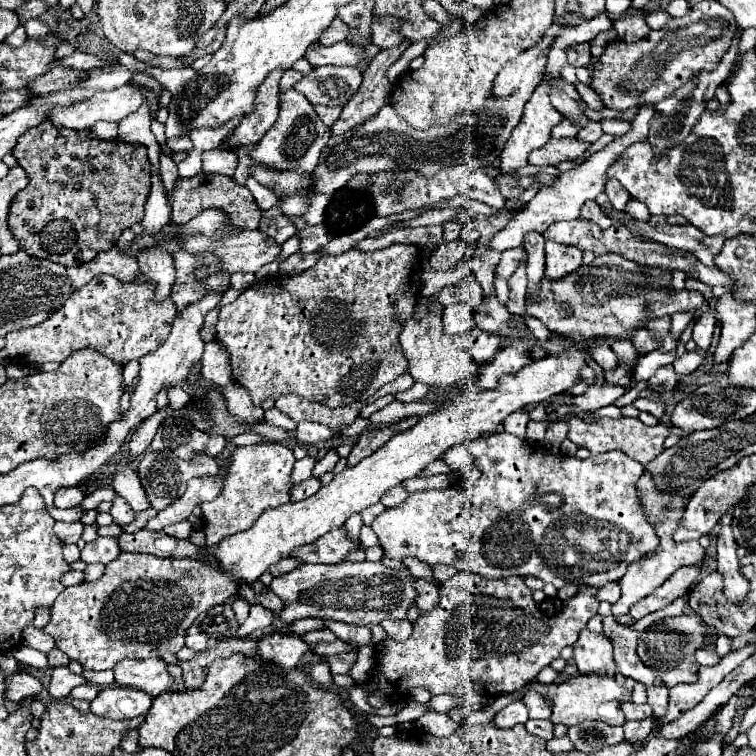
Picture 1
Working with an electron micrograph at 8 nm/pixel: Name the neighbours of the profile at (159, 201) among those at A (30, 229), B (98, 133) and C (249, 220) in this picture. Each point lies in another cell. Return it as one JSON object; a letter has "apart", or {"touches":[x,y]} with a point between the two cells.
{"A":{"touches":[147,197]},"B":"apart","C":{"touches":[170,212]}}

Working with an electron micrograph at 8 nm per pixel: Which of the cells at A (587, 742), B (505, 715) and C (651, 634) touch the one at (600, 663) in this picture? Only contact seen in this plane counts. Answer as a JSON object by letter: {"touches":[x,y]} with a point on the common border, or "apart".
{"A":"apart","B":"apart","C":"apart"}

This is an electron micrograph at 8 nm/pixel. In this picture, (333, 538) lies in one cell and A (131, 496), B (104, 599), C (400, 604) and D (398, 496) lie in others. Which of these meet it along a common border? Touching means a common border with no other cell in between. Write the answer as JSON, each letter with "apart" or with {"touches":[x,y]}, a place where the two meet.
{"A":"apart","B":{"touches":[317,539]},"C":{"touches":[324,563]},"D":"apart"}

